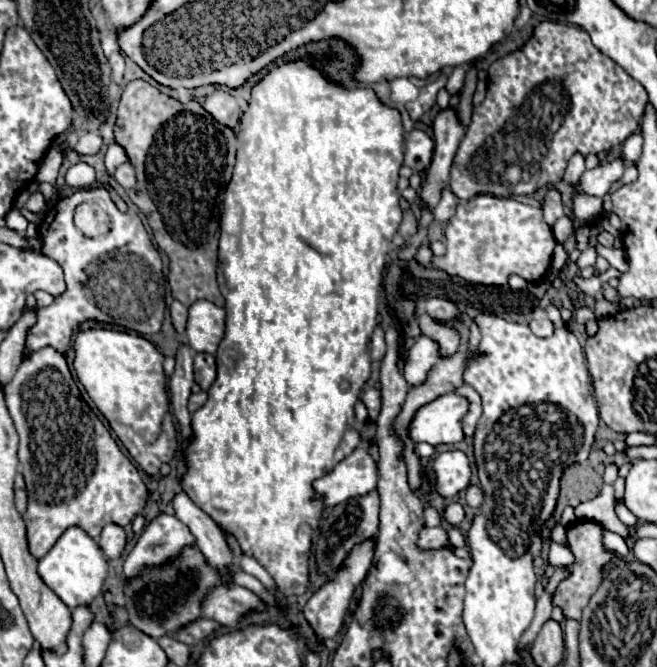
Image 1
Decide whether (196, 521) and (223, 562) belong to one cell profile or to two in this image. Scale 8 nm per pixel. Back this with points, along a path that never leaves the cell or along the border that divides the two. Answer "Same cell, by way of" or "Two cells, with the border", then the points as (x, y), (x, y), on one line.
Same cell, by way of (211, 551)

